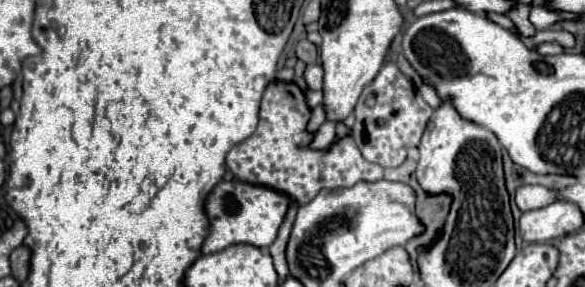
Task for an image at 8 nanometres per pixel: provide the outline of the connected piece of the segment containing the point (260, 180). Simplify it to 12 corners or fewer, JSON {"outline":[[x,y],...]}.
{"outline":[[272,81],[256,131],[226,155],[246,183],[306,205],[378,181],[352,135],[312,149],[310,107]]}

